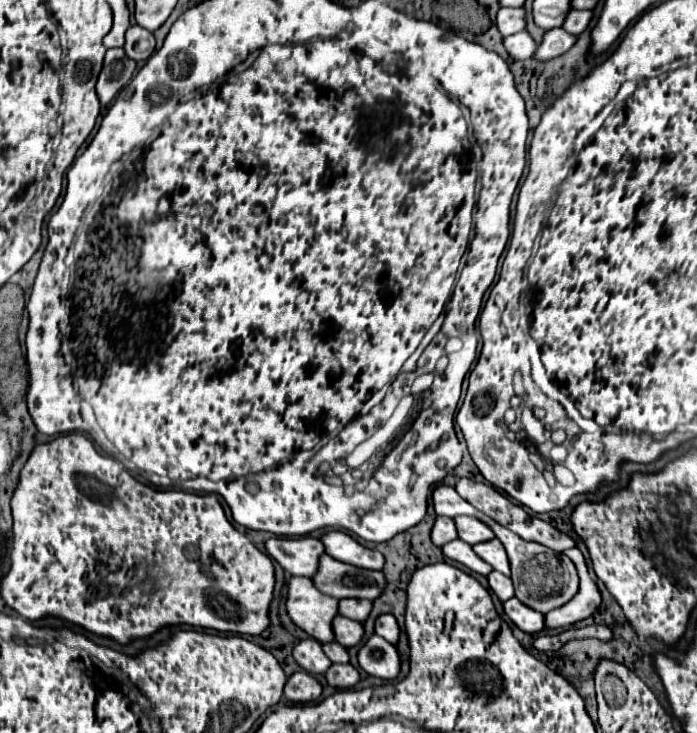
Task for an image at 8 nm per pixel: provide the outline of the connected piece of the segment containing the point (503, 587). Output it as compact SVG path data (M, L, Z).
M493 570L493 572L487 576L487 580L489 580L491 590L497 594L497 598L499 598L501 602L513 598L513 584L511 584L511 578L507 578L507 576L503 576L503 574L499 574L499 572Z

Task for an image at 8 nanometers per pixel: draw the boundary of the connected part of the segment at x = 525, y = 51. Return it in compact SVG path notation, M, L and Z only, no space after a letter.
M525 30L503 38L503 44L505 44L505 48L507 48L507 52L513 60L527 60L527 58L533 56L533 52L537 48L533 38Z

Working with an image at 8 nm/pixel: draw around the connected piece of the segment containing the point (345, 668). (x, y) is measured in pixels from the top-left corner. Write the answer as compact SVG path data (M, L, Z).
M331 664L325 678L333 688L353 688L359 680L359 672L351 664Z

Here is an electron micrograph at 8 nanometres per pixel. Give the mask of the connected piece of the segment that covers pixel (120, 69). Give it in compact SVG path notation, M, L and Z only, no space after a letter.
M123 48L107 50L105 62L97 80L97 96L103 106L107 106L121 92L121 88L131 80L133 70L135 70L135 60L131 60L123 52Z

